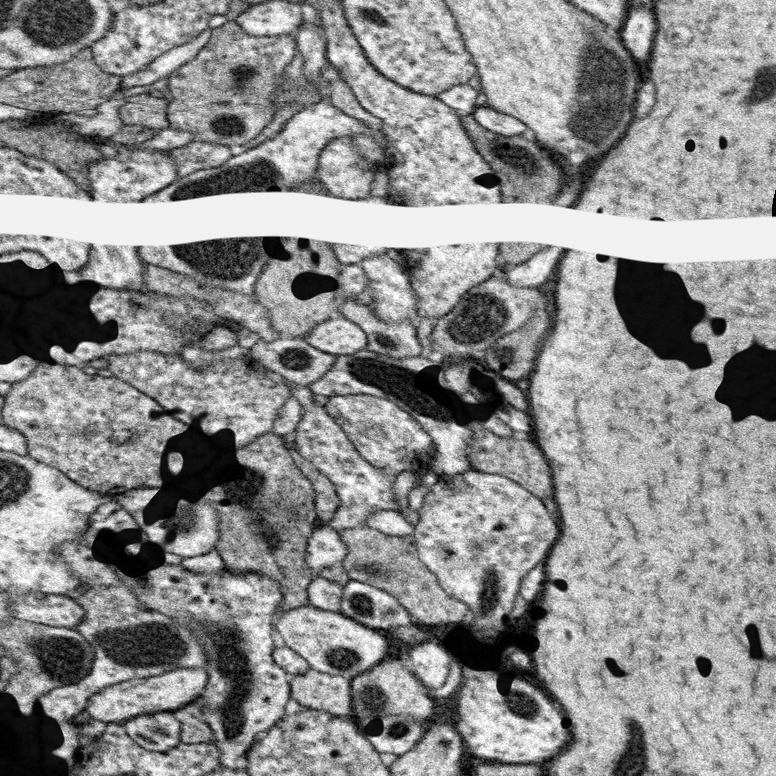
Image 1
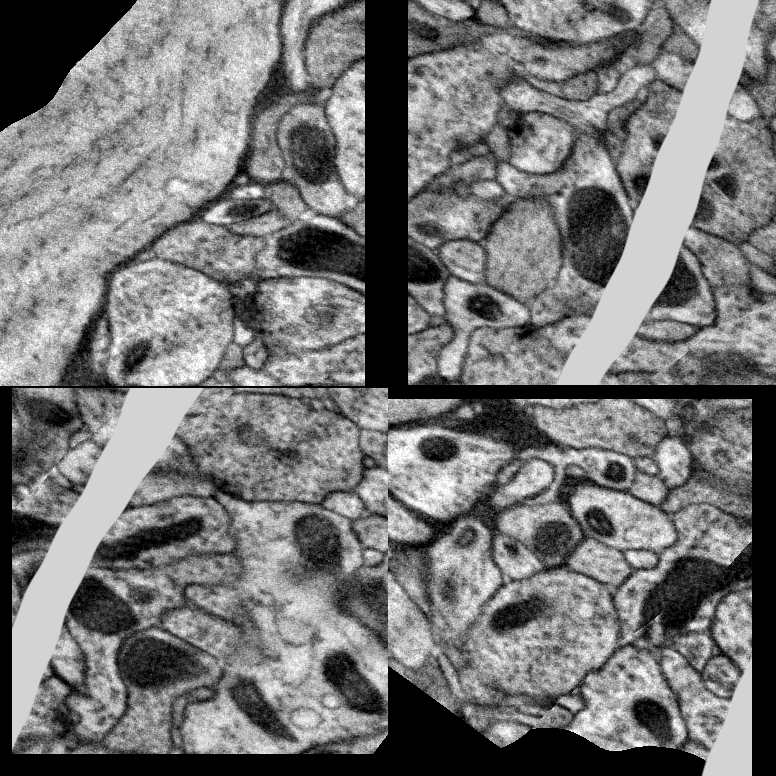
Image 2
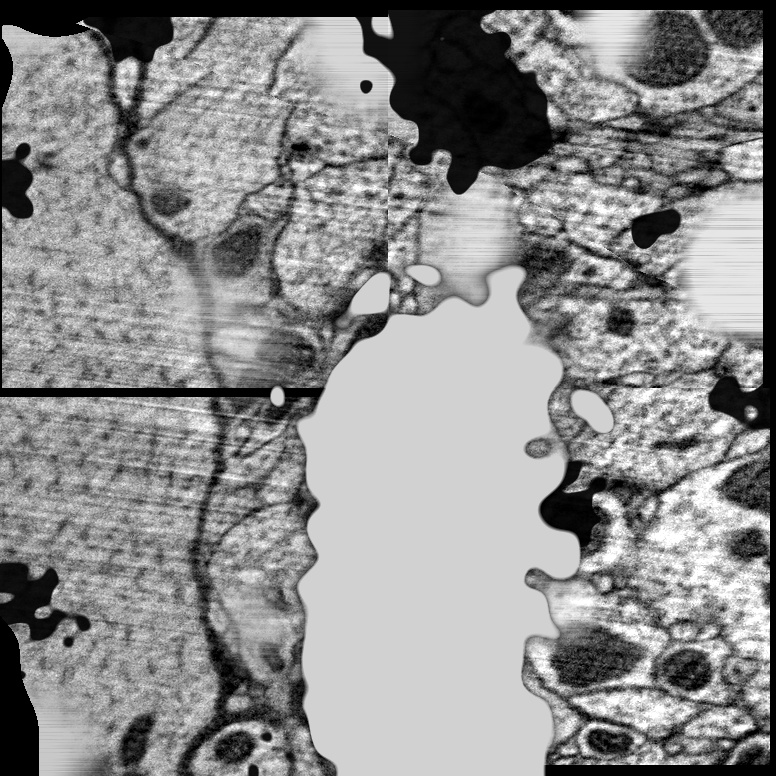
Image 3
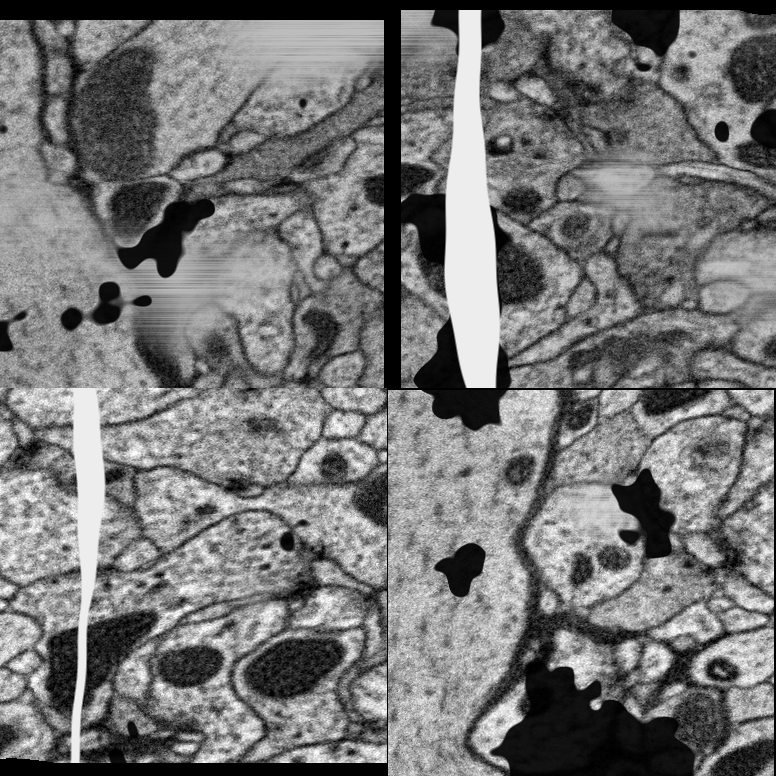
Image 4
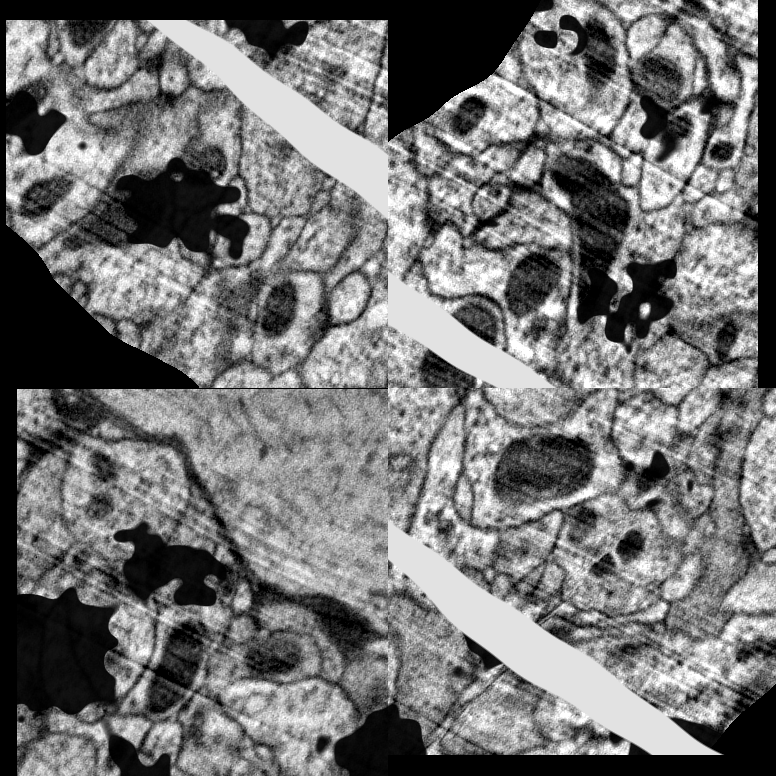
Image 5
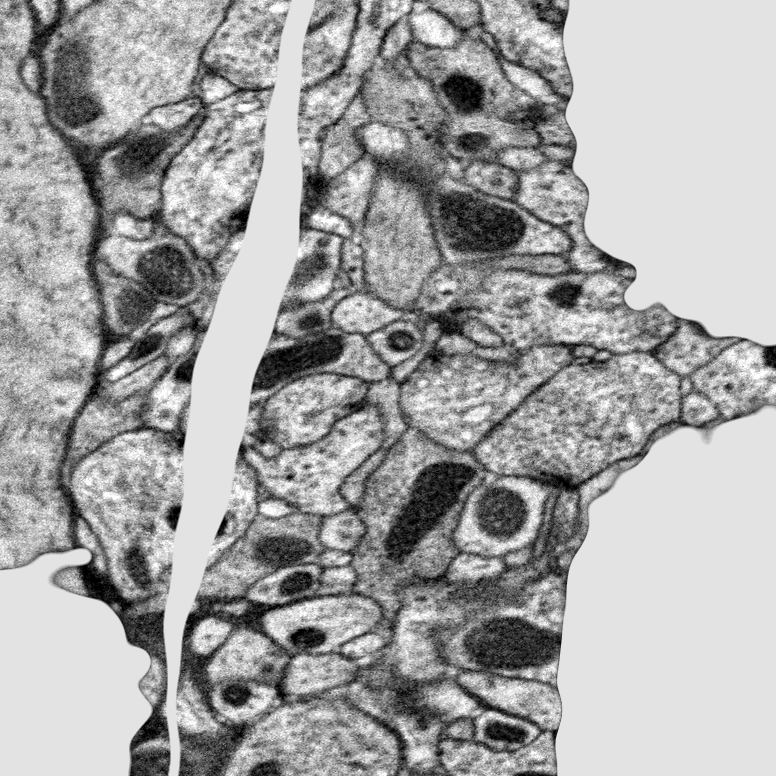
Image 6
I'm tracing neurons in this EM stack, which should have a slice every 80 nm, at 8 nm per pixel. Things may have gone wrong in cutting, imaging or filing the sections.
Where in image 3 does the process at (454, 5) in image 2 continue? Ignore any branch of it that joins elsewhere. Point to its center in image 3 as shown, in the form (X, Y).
(275, 202)

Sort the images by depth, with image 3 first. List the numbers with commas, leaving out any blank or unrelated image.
3, 6, 1, 2, 5, 4

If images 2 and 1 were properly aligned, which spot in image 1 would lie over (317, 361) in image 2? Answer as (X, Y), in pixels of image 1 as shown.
(344, 465)

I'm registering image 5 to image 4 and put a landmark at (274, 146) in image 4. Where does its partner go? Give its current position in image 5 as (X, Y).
(754, 425)

